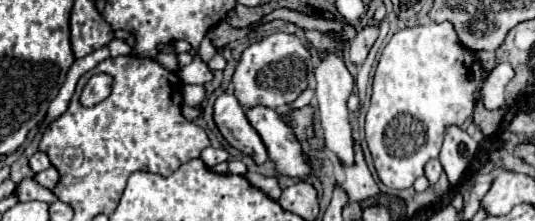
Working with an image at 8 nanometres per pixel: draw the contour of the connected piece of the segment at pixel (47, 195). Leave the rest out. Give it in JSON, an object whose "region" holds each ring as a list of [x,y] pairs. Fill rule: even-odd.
{"region":[[[21,181],[19,183],[19,201],[31,201],[31,199],[45,201],[45,203],[57,201],[55,193],[49,189],[43,189],[37,181]]]}

